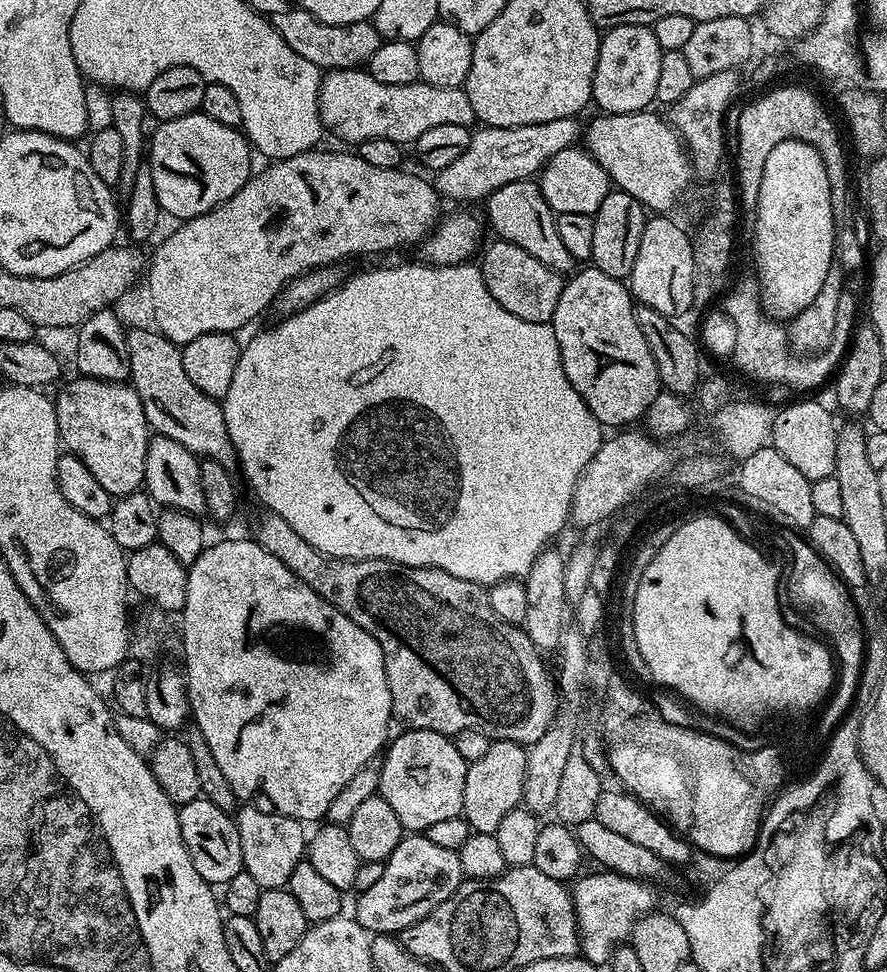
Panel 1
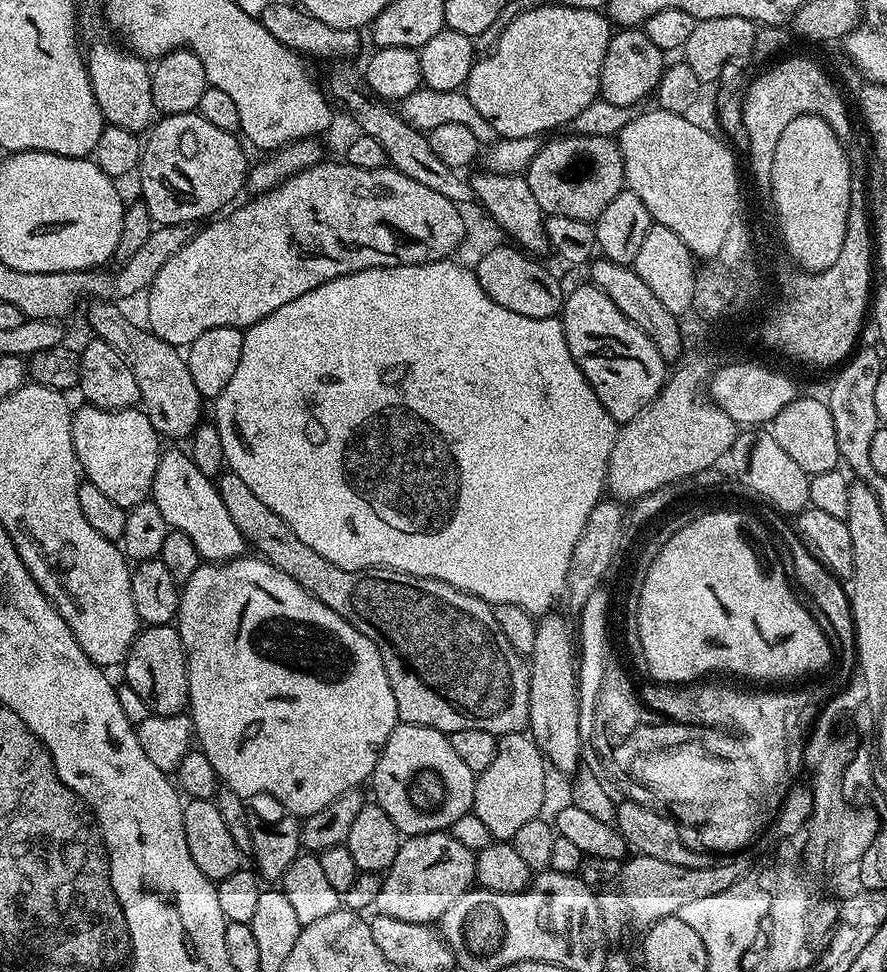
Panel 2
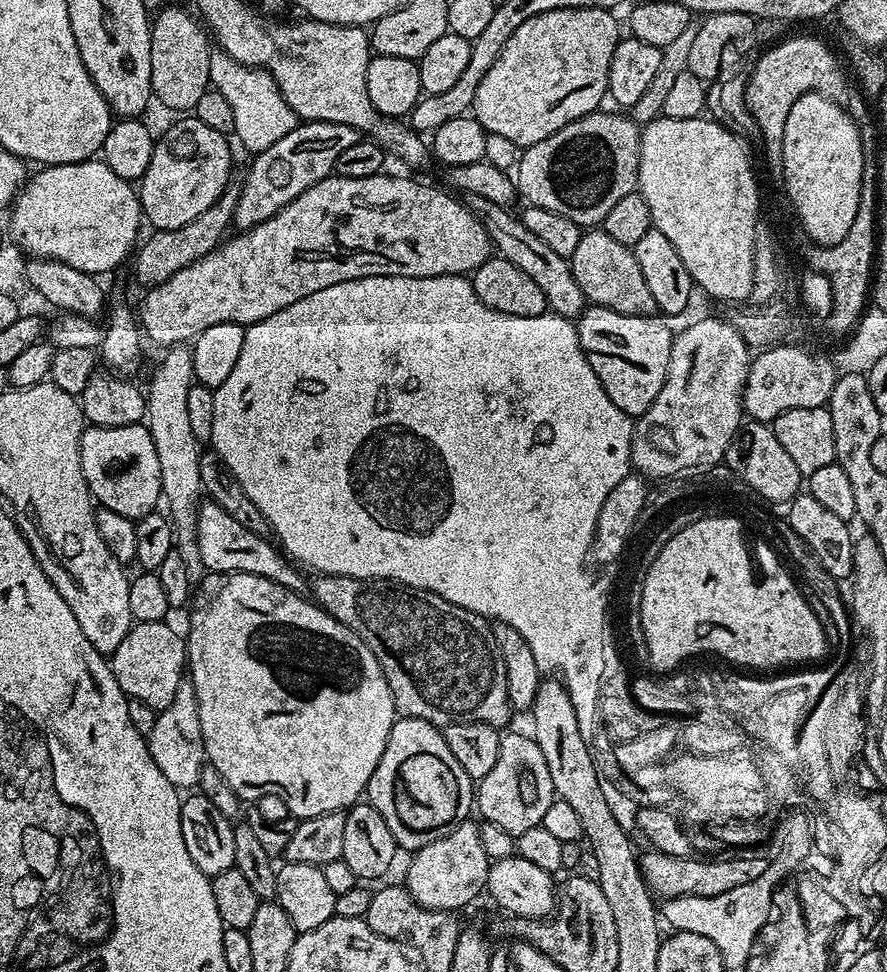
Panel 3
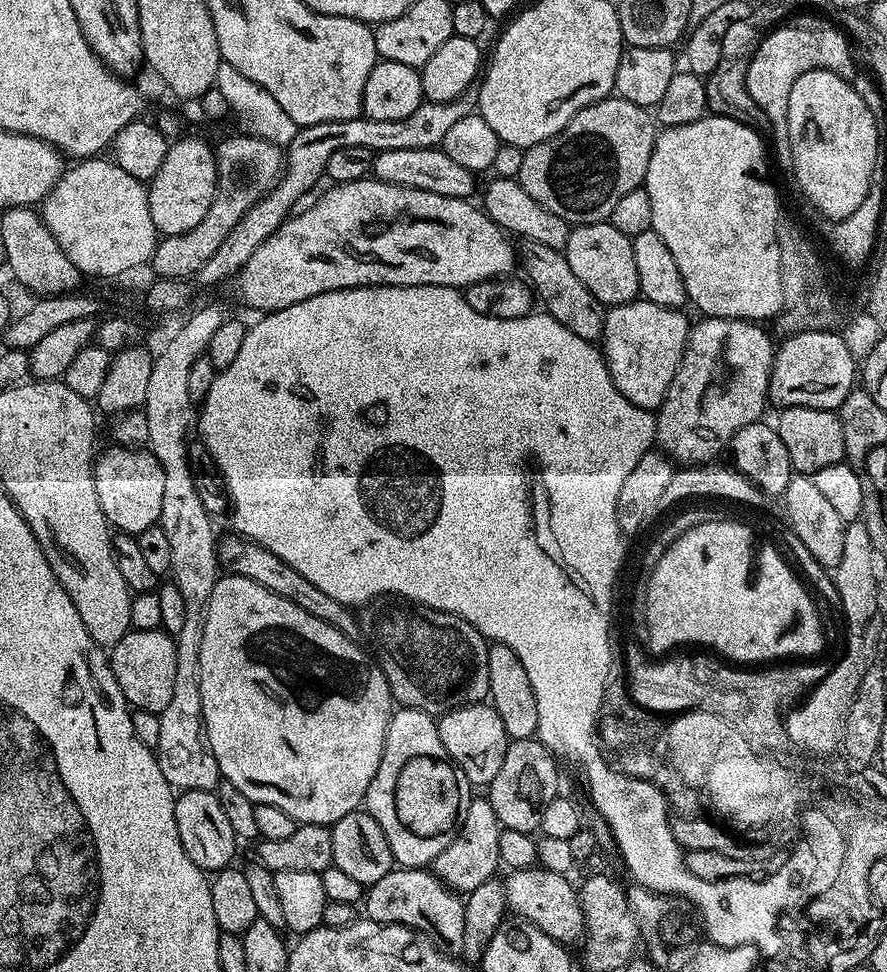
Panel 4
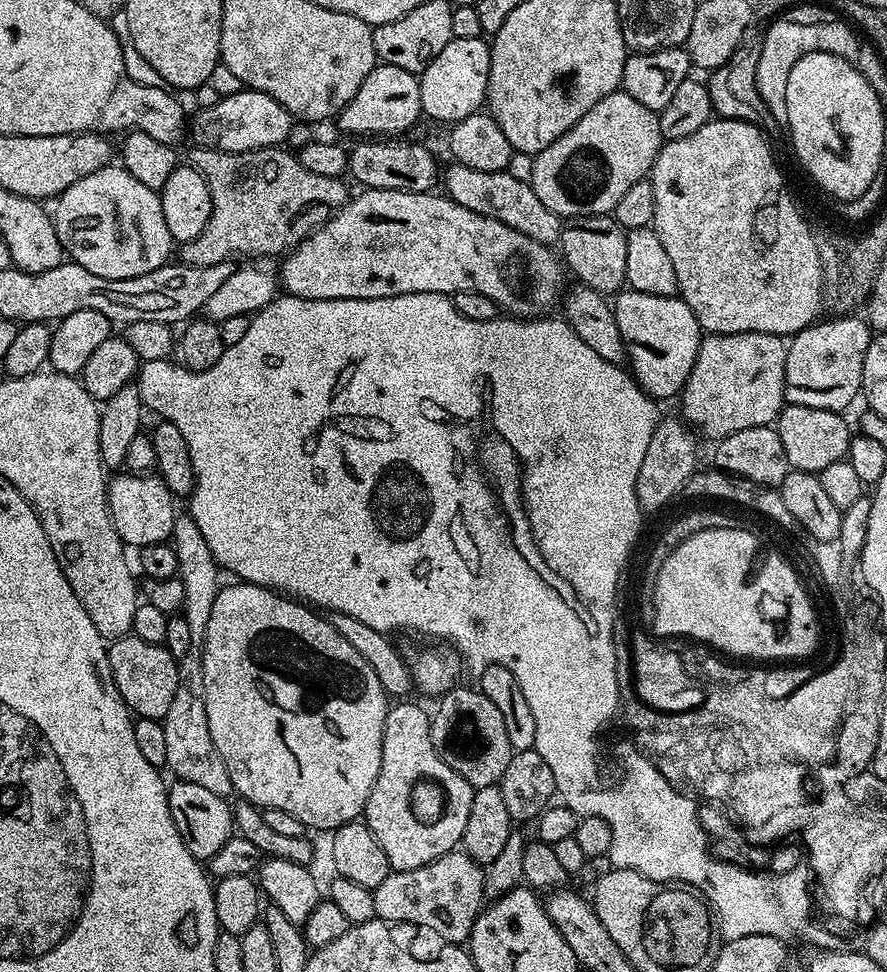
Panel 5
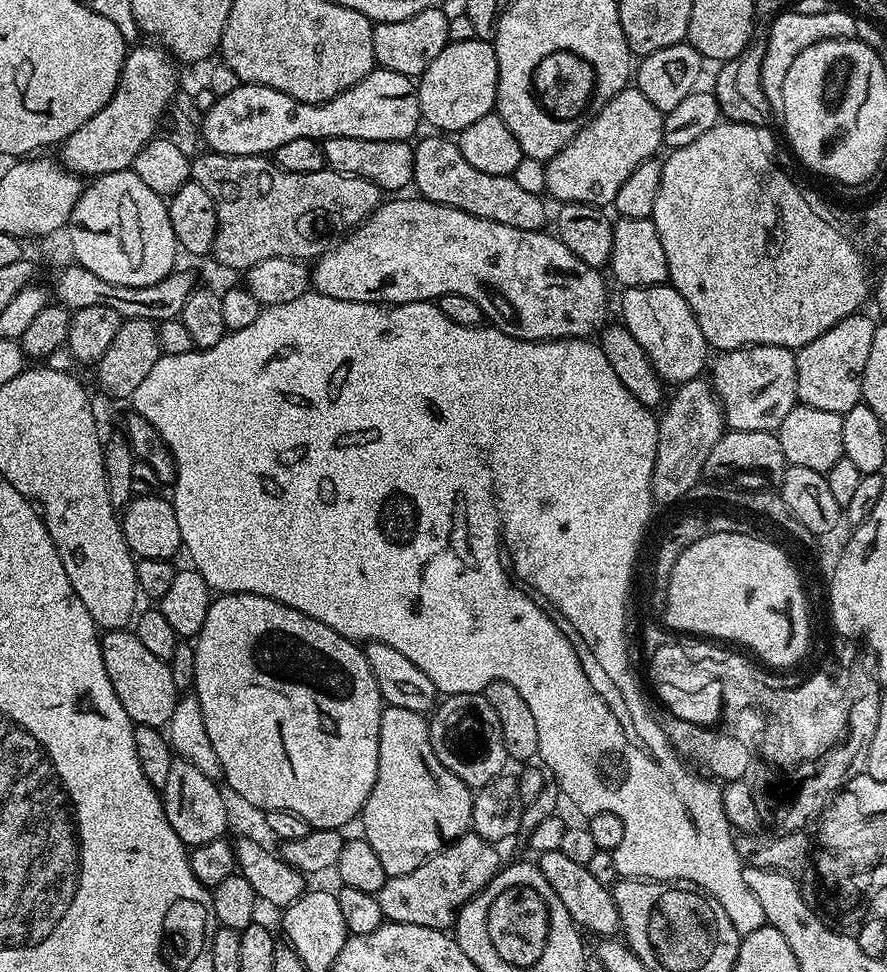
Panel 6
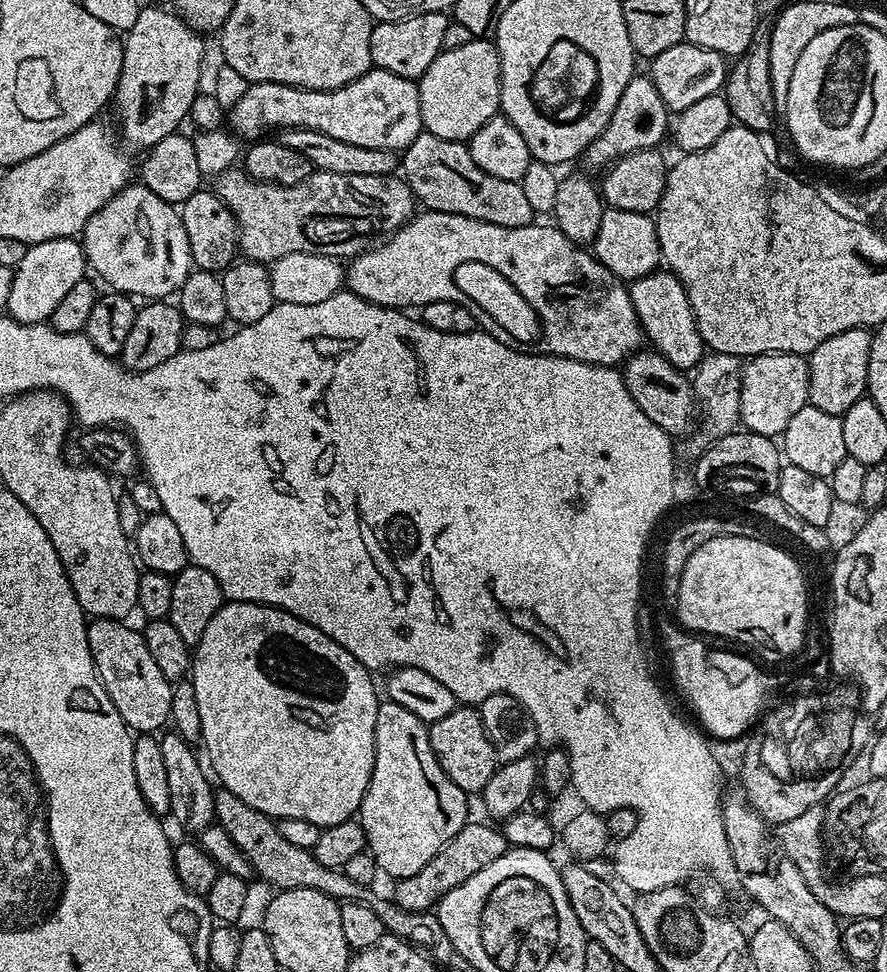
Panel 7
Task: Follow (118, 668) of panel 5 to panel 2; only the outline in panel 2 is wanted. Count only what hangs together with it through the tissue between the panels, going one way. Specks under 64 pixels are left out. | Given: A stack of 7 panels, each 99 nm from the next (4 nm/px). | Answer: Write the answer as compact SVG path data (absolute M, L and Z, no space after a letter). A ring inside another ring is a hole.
M172 624L148 626L137 635L122 665L123 683L138 690L148 703L149 713L179 716L188 708L188 656L179 631Z

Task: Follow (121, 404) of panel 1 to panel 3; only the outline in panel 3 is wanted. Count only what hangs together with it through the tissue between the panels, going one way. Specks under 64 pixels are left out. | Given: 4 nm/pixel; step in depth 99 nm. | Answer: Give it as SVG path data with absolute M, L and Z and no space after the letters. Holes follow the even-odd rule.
M143 423L85 427L80 439L80 457L82 458L82 474L86 478L89 490L92 491L93 501L99 507L109 508L114 510L114 514L122 514L122 518L134 521L157 511L162 500L158 450L154 450L154 438L150 438L150 430Z

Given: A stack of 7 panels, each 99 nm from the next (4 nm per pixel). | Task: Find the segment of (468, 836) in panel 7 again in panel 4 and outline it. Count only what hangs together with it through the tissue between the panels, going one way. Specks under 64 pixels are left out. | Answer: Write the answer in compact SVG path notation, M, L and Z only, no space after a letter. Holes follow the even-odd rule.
M393 867L386 878L378 878L378 882L367 885L362 912L367 919L379 924L401 924L414 929L427 936L445 954L464 951L466 914L461 893L449 888L428 868Z

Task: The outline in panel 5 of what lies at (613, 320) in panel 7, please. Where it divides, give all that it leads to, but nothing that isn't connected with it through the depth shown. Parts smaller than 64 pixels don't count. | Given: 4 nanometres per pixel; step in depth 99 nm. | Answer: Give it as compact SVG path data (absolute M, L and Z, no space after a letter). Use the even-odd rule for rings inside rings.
M364 188L360 193L353 195L348 203L342 205L336 214L321 224L316 231L307 236L304 241L296 245L279 261L278 284L287 295L306 298L307 300L369 300L370 298L390 298L398 294L418 294L419 292L443 292L455 294L458 292L477 292L486 294L505 313L516 318L536 318L544 312L552 303L559 301L562 296L560 283L566 277L565 269L558 259L557 253L547 244L539 244L526 234L518 234L518 230L510 230L502 222L494 218L486 218L482 214L474 214L474 210L466 210L466 206L458 206L458 202L448 199L447 195L431 192L403 192L402 190L382 190L381 188Z

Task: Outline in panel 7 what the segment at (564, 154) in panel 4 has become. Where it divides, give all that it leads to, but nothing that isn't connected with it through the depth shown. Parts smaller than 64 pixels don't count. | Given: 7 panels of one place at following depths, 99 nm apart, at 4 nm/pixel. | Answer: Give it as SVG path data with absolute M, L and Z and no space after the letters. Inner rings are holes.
M637 74L622 90L622 98L618 98L618 106L614 106L614 114L606 126L606 130L589 146L586 160L599 170L607 169L608 165L619 160L621 156L637 152L643 148L657 147L660 139L670 128L670 113L662 102L658 90L654 87L651 75Z

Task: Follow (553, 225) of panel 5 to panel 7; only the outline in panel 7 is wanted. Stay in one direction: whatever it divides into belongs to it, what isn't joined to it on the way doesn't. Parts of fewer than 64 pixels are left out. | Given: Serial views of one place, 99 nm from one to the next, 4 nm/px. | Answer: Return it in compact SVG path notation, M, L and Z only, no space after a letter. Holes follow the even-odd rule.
M421 131L410 146L402 152L402 179L408 185L413 197L420 200L429 212L462 214L494 226L517 228L533 223L534 213L522 186L514 180L494 178L486 170L474 166L467 143L459 140L438 138L434 134Z

